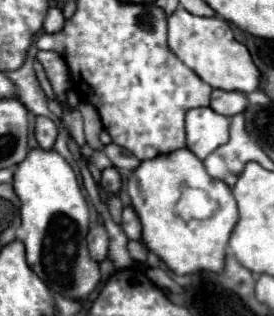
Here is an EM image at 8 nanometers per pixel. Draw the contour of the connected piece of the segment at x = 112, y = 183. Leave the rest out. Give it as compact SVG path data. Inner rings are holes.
M109 166L101 172L101 186L107 194L117 194L121 188L121 176L115 166Z

